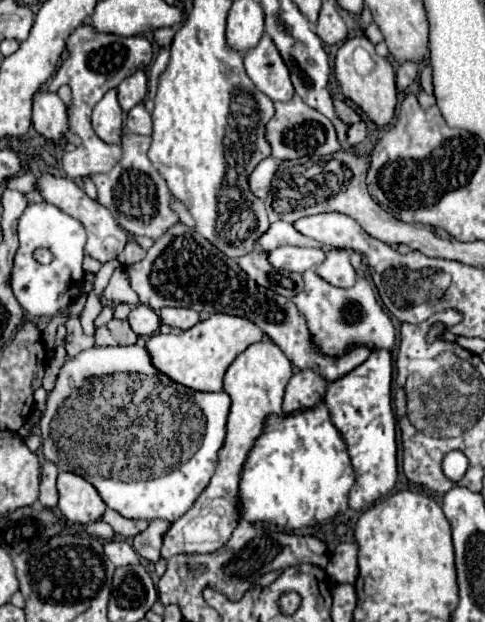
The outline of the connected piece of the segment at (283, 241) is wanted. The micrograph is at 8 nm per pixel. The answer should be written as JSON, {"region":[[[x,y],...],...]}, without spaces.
{"region":[[[275,222],[271,224],[271,228],[267,230],[267,234],[263,234],[263,238],[259,238],[259,246],[265,250],[265,252],[271,252],[279,246],[309,246],[309,248],[321,248],[323,252],[329,252],[333,250],[335,246],[327,246],[323,242],[317,242],[313,238],[307,238],[303,234],[299,234],[293,224],[289,222]]]}

